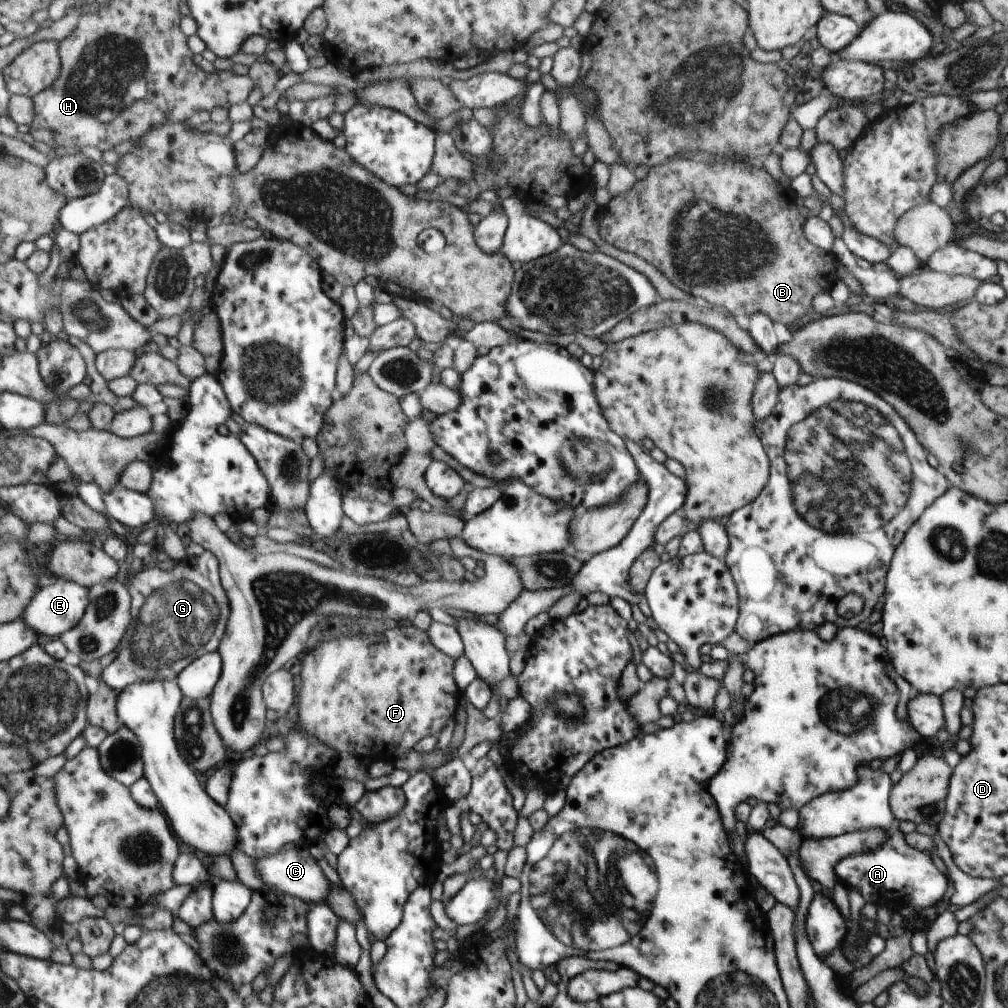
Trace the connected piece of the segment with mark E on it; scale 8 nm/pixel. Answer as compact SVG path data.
M58 578L54 584L41 588L31 605L27 605L24 622L31 626L43 639L60 638L78 626L86 616L90 604L90 590L74 581Z

